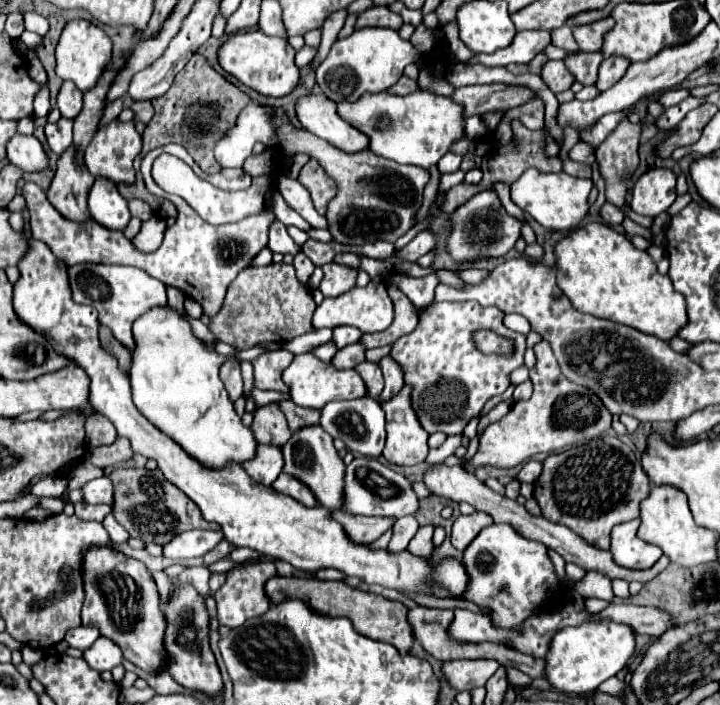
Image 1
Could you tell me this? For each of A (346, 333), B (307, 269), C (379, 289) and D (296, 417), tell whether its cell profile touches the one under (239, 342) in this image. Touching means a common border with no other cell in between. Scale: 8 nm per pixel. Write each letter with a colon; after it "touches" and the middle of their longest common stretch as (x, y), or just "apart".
A: apart
B: touches (297, 276)
C: touches (313, 317)
D: apart

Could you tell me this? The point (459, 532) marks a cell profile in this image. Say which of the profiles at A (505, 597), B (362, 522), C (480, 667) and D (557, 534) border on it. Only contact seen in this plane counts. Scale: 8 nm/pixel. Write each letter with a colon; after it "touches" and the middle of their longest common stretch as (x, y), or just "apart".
A: touches (476, 535)
B: apart
C: apart
D: touches (486, 513)

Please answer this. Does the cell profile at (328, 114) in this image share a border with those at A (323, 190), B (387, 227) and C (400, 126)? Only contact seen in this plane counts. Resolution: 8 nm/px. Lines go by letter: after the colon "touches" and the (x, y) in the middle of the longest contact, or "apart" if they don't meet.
A: apart
B: touches (330, 143)
C: touches (352, 125)

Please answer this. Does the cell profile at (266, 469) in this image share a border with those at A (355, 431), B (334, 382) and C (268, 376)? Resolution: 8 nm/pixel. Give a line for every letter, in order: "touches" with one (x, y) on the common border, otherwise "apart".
A: apart
B: apart
C: apart

